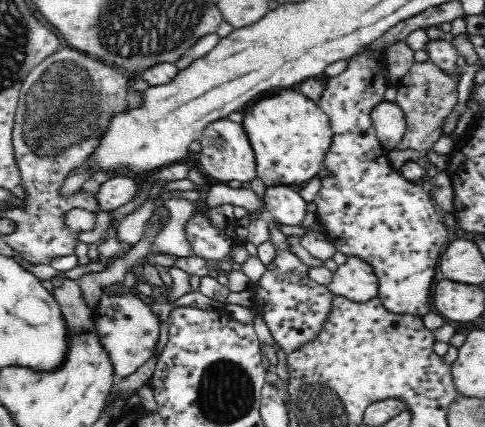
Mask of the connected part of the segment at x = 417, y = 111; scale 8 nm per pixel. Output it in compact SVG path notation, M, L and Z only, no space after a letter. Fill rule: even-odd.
M430 60L415 62L410 72L395 84L397 88L396 104L402 108L406 116L406 129L400 144L394 151L407 150L415 154L415 151L427 153L432 150L434 144L442 137L442 123L452 113L452 109L458 103L458 84L461 75L449 75L434 65Z

